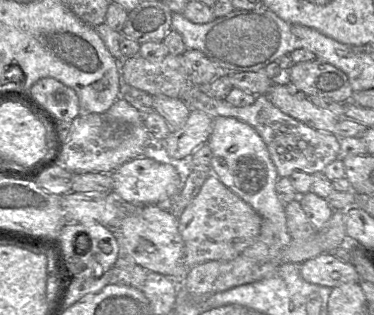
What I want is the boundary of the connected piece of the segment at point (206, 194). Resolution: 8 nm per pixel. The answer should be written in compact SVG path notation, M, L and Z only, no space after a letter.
M210 175L191 203L179 215L178 228L184 242L185 273L197 264L236 258L258 238L262 218L216 176Z

